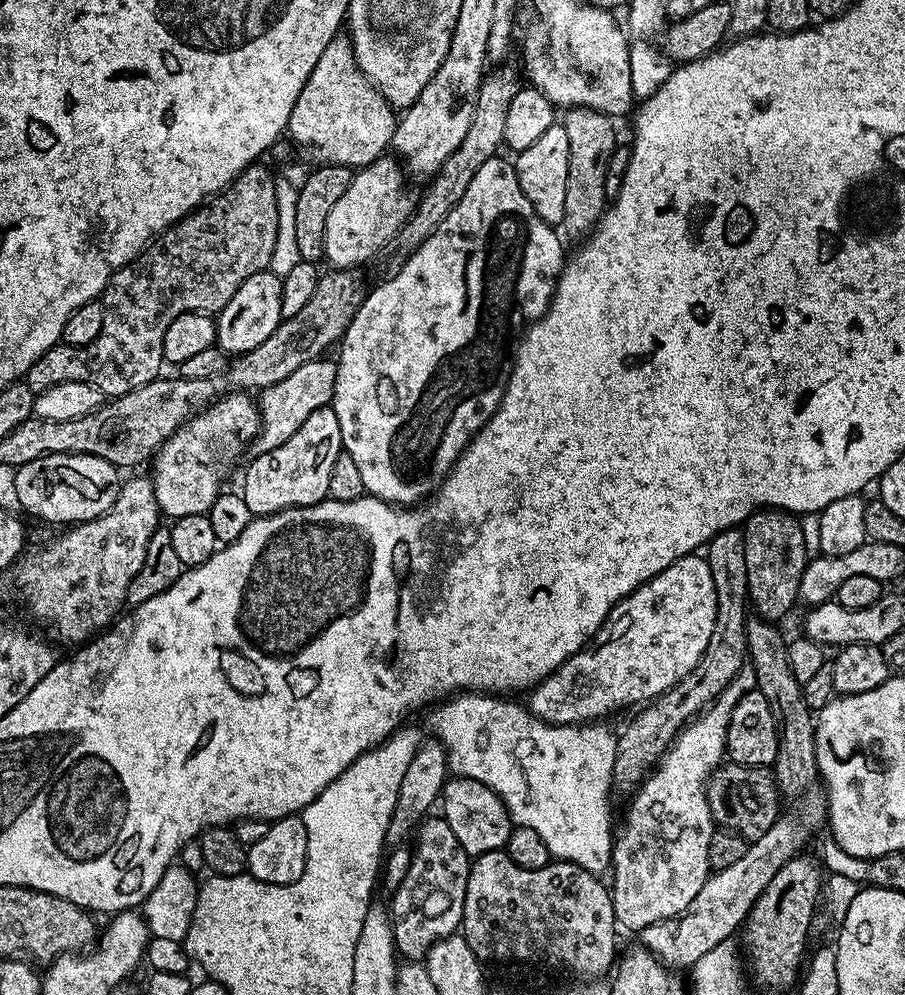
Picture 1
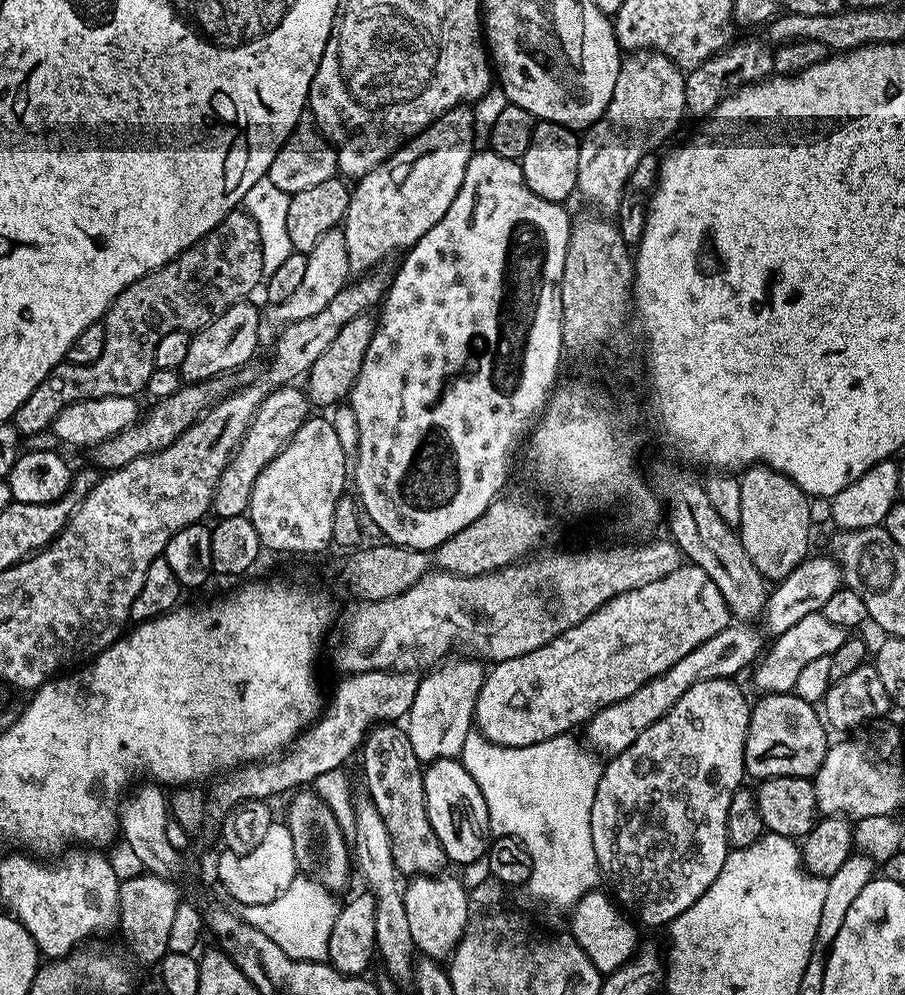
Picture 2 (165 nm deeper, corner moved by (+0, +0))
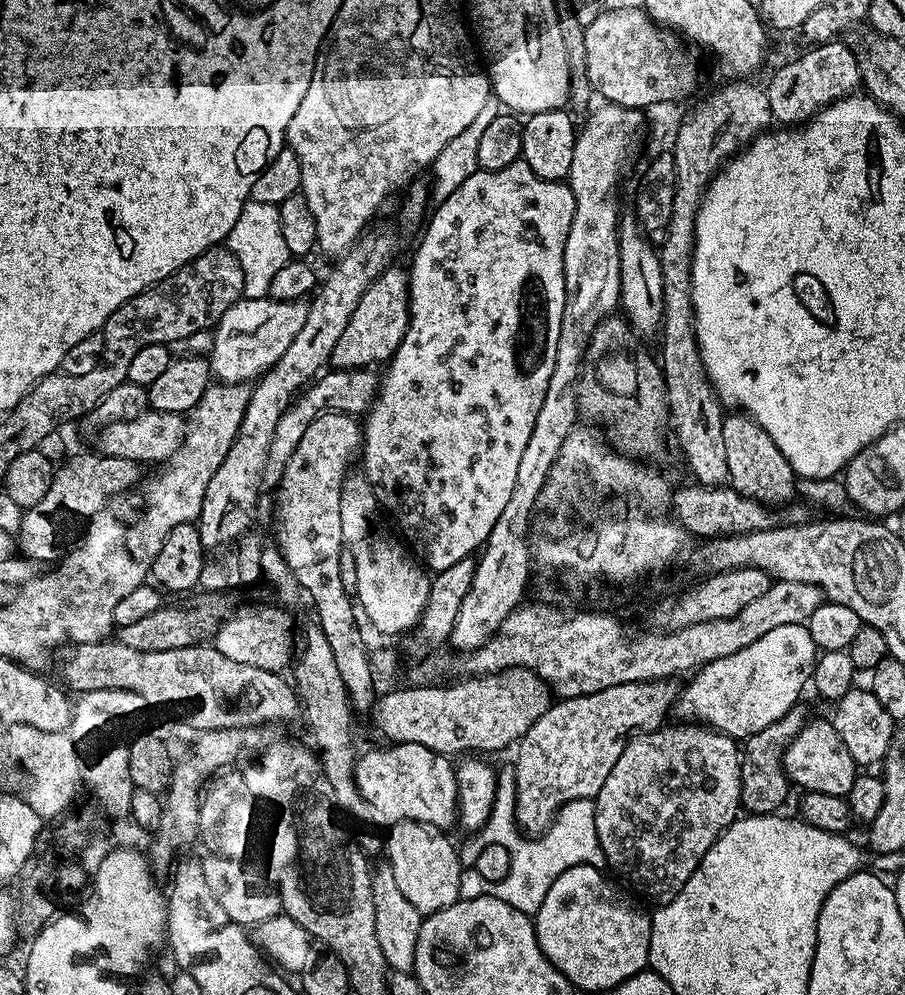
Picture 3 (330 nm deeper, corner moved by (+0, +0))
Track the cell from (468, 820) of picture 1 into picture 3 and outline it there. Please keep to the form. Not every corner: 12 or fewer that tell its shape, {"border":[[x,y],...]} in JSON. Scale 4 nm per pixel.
{"border":[[417,744],[356,761],[367,819],[458,820],[456,764]]}

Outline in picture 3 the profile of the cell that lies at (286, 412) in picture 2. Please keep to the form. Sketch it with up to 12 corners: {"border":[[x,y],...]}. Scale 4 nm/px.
{"border":[[372,368],[328,370],[278,420],[264,488],[284,477],[302,434],[327,412],[363,417],[381,377]]}

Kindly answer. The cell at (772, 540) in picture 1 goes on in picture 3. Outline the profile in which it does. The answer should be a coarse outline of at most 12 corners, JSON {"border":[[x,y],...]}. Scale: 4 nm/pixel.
{"border":[[747,414],[724,417],[729,485],[769,506],[798,477]]}

